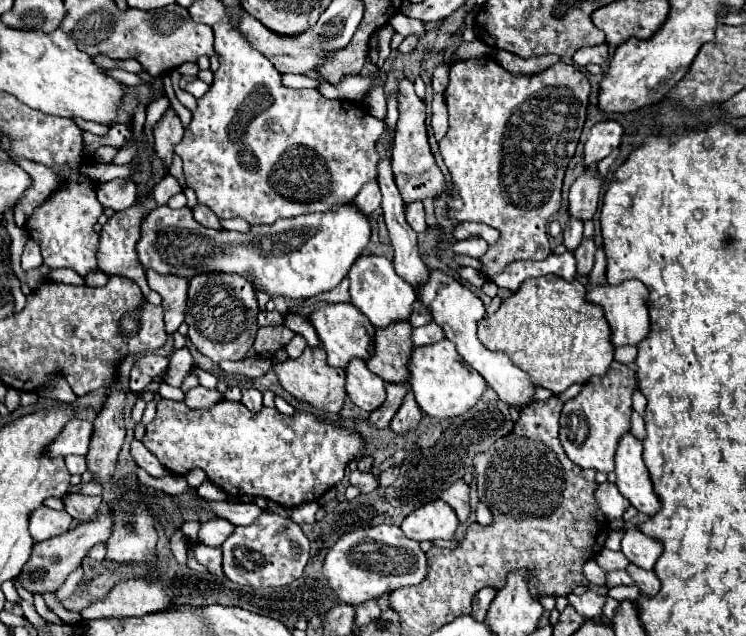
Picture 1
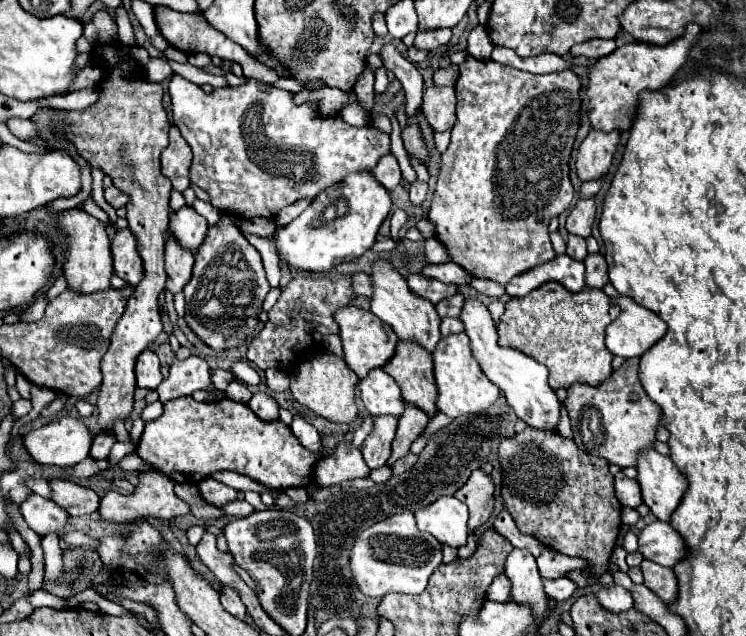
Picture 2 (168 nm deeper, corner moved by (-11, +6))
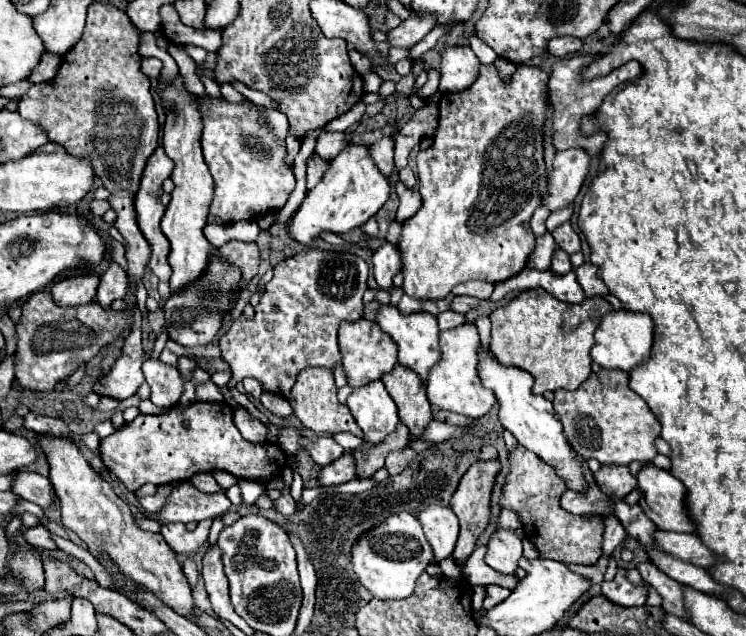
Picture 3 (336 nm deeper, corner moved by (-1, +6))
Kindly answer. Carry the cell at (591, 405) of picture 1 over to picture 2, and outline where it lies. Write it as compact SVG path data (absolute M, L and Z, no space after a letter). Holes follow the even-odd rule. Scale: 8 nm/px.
M638 358L624 360L624 364L596 388L588 384L572 384L572 388L568 388L564 406L568 410L574 442L578 444L578 448L588 454L606 458L610 464L616 464L620 468L636 466L638 454L654 446L656 428L662 420L660 406L652 402L640 386Z

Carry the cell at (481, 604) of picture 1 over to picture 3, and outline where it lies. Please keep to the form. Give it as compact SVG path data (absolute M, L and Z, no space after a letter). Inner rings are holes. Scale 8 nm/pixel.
M488 584L484 586L486 588L486 598L484 598L484 608L494 608L496 604L500 604L502 600L508 598L510 590L508 588L502 588L502 586L496 586L496 584Z

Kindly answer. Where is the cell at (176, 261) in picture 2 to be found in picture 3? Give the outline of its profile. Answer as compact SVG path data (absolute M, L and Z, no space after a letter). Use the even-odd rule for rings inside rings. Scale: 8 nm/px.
M158 146L156 152L150 156L146 168L144 168L144 174L142 174L142 182L140 182L140 190L138 190L138 196L134 200L134 206L136 206L136 212L138 212L138 220L140 220L140 228L142 228L142 234L146 236L146 240L150 242L152 246L152 258L150 258L150 272L158 276L160 282L170 282L170 276L172 276L172 268L168 264L168 256L170 256L170 240L164 236L162 228L160 228L160 220L164 216L164 206L160 202L160 194L162 194L162 182L166 178L170 178L172 170L174 170L174 160L170 160L164 152L164 146Z

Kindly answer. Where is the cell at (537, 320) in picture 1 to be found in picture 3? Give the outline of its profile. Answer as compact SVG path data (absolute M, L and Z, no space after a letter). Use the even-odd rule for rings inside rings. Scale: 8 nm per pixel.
M524 290L506 306L496 308L490 314L492 320L492 342L490 350L506 366L518 366L530 370L536 384L534 394L544 394L546 390L576 390L592 374L590 350L594 346L594 330L600 324L598 304L602 310L610 310L606 300L590 298L580 304L560 302L546 290Z

